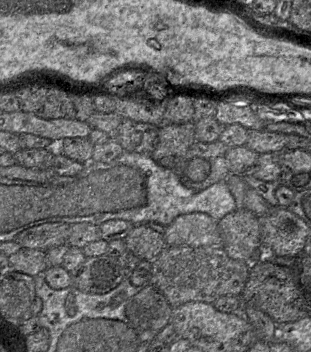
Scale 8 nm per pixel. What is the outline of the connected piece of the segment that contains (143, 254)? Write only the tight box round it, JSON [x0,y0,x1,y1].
[124,224,167,261]

